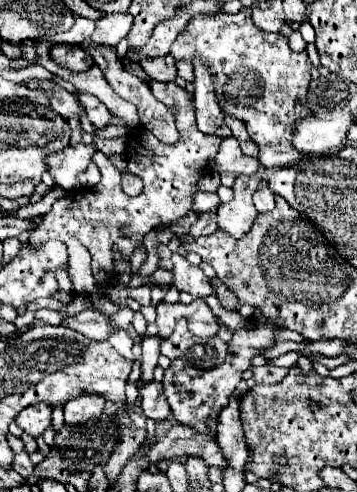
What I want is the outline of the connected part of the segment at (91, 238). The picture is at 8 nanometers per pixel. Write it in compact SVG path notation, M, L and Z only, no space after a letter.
M150 81L152 95L166 103L176 105L176 125L180 131L180 141L176 145L164 145L160 143L152 133L146 129L140 129L138 135L130 141L126 149L126 171L140 177L144 181L144 189L140 195L130 197L122 191L120 179L122 173L110 163L109 158L96 151L94 163L98 165L102 179L90 189L80 189L74 193L68 193L66 197L58 199L52 209L44 215L44 221L40 227L36 227L30 233L30 247L40 247L48 239L68 241L68 237L76 237L92 255L92 275L96 283L114 281L116 269L114 269L114 251L110 249L110 241L118 245L118 251L124 261L130 259L130 255L144 247L142 239L148 231L160 225L170 225L184 215L192 211L192 193L198 191L196 183L202 177L204 169L210 165L210 159L218 153L218 139L216 135L202 135L194 123L194 103L192 97L180 89L176 83L158 83Z

